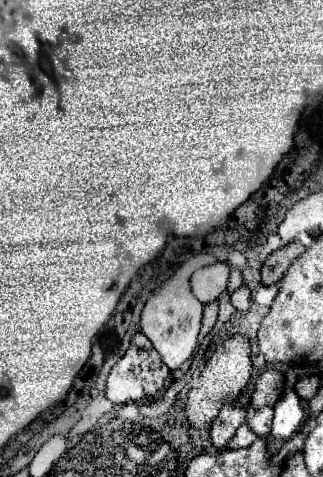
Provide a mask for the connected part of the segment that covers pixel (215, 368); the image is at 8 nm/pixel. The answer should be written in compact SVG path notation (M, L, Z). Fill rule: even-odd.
M233 335L233 337L227 337L227 339L219 341L209 351L209 359L205 355L193 371L191 371L191 365L189 365L189 371L187 371L185 377L195 383L195 387L187 395L185 415L195 429L201 429L197 425L207 425L209 427L211 421L215 419L217 411L221 409L221 405L229 399L235 399L245 389L245 385L251 377L251 345L249 345L249 339L243 337L243 335Z

